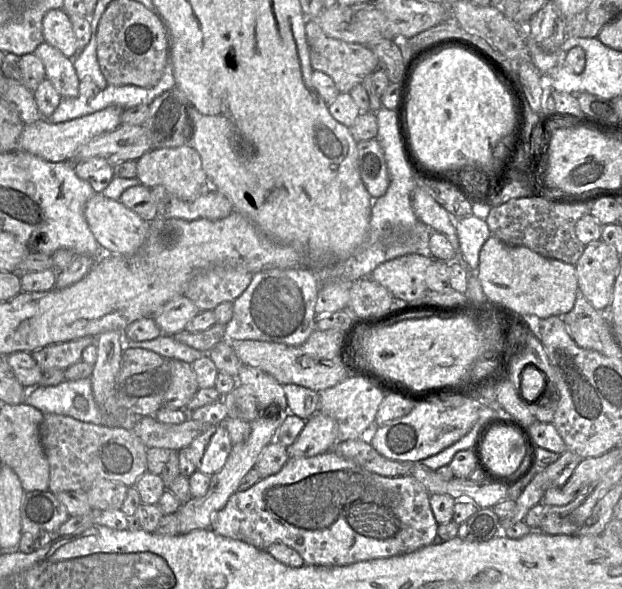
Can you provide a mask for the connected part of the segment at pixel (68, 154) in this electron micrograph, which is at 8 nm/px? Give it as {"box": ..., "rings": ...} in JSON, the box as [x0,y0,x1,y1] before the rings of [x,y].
{"box":[19,105,123,163],"rings":[[[112,105],[92,114],[62,123],[51,123],[41,119],[32,124],[25,124],[19,138],[19,150],[36,155],[48,162],[70,161],[73,163],[76,151],[91,139],[110,132],[121,125],[123,108]]]}

